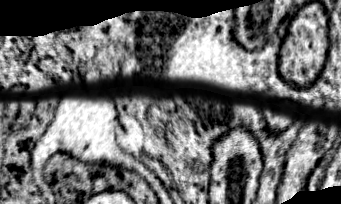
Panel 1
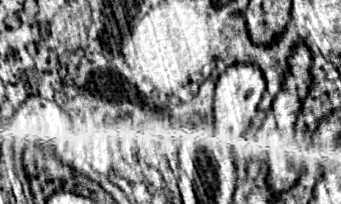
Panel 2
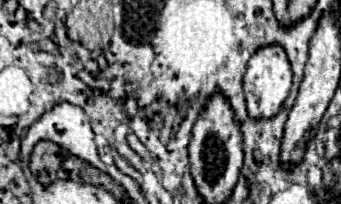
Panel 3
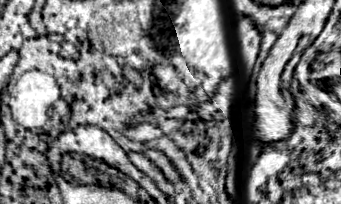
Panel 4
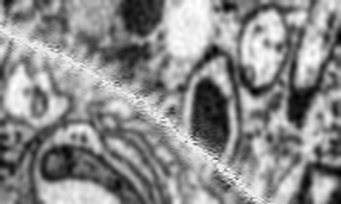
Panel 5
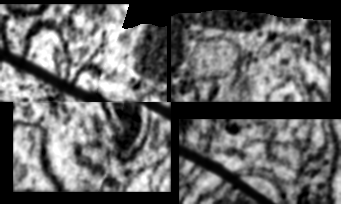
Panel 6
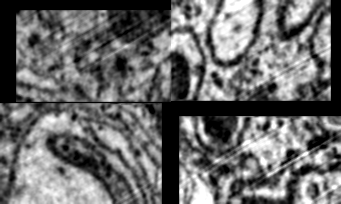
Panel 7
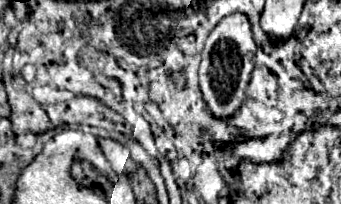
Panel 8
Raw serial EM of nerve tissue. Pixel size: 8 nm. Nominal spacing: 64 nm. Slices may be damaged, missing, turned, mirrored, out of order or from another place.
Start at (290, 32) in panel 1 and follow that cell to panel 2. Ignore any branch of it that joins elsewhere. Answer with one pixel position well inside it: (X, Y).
(270, 9)

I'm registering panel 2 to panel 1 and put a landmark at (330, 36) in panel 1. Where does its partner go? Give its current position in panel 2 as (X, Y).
(290, 17)

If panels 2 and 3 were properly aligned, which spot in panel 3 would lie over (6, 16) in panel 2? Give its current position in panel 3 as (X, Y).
(25, 18)

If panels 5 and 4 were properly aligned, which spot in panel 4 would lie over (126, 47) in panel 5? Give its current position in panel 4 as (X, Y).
(151, 67)

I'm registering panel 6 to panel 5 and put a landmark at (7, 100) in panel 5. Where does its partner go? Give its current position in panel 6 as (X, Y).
(325, 150)

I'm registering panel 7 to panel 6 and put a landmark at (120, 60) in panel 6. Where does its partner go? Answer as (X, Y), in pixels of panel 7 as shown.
(170, 22)

